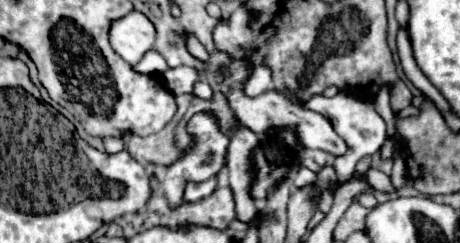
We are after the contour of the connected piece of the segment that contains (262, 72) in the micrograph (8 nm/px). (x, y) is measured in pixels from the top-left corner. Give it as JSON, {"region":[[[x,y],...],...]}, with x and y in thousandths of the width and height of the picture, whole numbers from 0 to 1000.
{"region":[[[580,272],[552,280],[552,313],[539,337],[539,362],[530,366],[537,395],[552,399],[552,387],[567,387],[570,379],[591,366],[589,284]]]}

